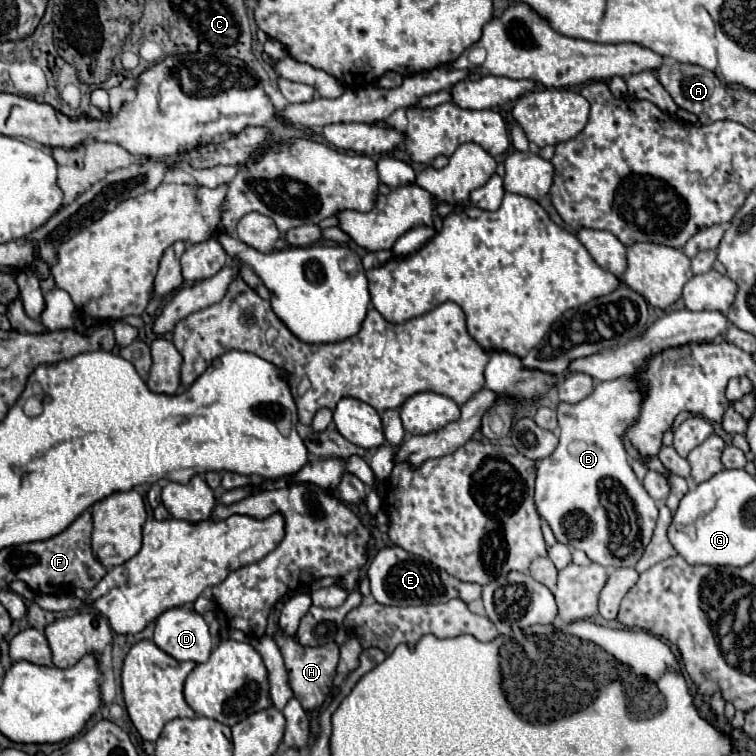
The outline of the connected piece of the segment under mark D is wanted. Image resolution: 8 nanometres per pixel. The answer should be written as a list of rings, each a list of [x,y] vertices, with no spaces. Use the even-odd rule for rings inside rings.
[[[169,608],[157,618],[153,642],[175,660],[207,662],[213,650],[209,626],[193,608]]]

